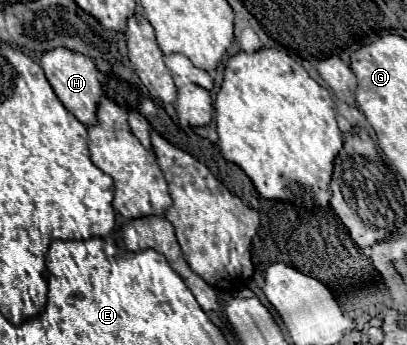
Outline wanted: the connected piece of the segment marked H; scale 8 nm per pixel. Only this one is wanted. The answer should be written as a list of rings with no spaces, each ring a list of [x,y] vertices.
[[[52,49],[46,51],[40,59],[40,65],[50,81],[52,89],[56,91],[62,105],[84,125],[96,125],[96,109],[102,99],[102,85],[98,81],[98,71],[90,57],[70,51],[70,49]]]

